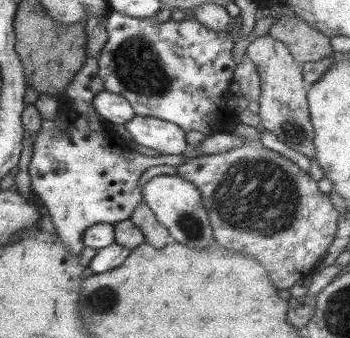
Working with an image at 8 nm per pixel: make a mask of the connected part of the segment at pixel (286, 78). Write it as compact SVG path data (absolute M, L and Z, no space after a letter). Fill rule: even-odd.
M258 36L250 42L245 54L255 65L259 75L260 95L258 96L259 123L266 131L273 133L278 141L285 143L292 151L297 151L313 160L313 127L309 122L309 111L305 86L299 63L292 59L286 46L270 36Z

